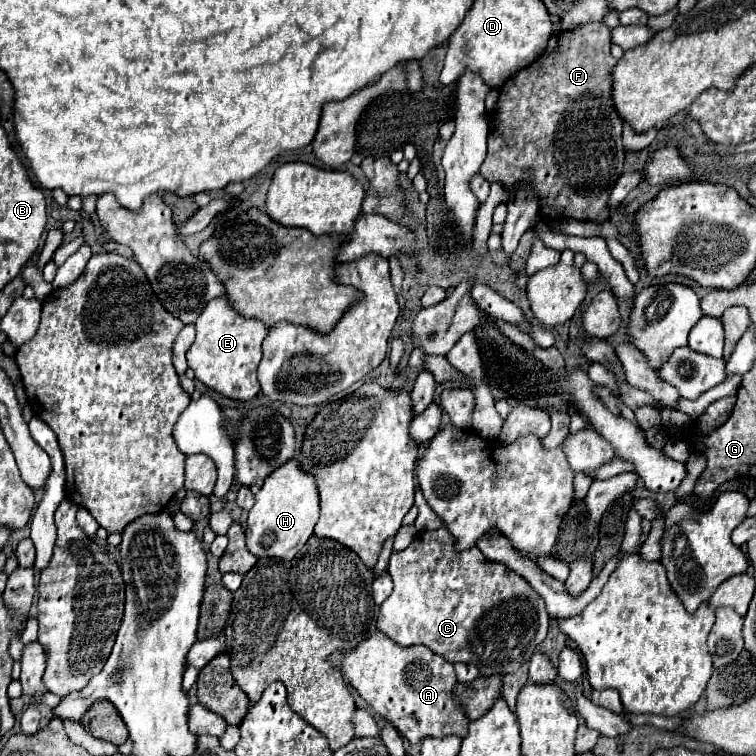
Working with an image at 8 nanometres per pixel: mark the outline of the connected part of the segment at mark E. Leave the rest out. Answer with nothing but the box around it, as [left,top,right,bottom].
[186,297,268,401]

